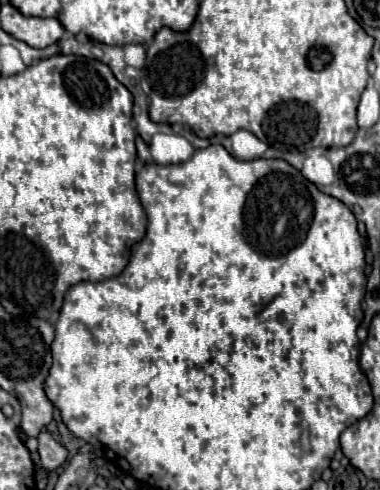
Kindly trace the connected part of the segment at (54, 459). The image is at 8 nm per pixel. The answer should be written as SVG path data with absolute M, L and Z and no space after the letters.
M47 430L39 432L37 440L39 440L39 456L41 456L37 472L49 474L49 472L61 468L61 466L65 464L67 456L69 456L69 450L67 450L63 444L55 442L53 436L51 436Z

